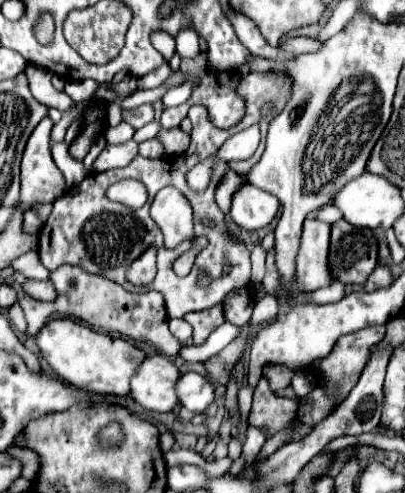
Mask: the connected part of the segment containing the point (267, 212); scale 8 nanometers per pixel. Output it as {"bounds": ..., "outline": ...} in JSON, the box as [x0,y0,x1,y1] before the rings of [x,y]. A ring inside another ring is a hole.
{"bounds":[231,183,279,231],"outline":[[[243,183],[233,193],[231,205],[233,205],[233,221],[247,231],[267,227],[279,209],[277,197],[261,189],[255,189],[253,185],[247,183]]]}

